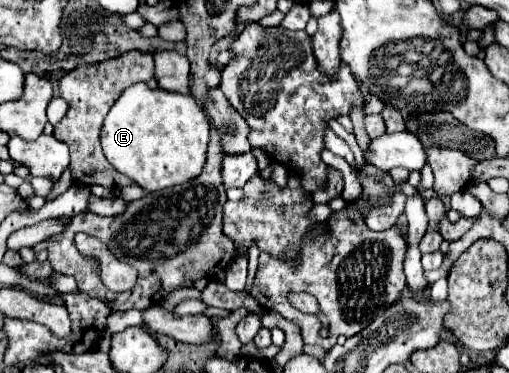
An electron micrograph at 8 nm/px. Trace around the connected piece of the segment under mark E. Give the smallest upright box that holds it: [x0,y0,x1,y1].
[101,83,209,191]

